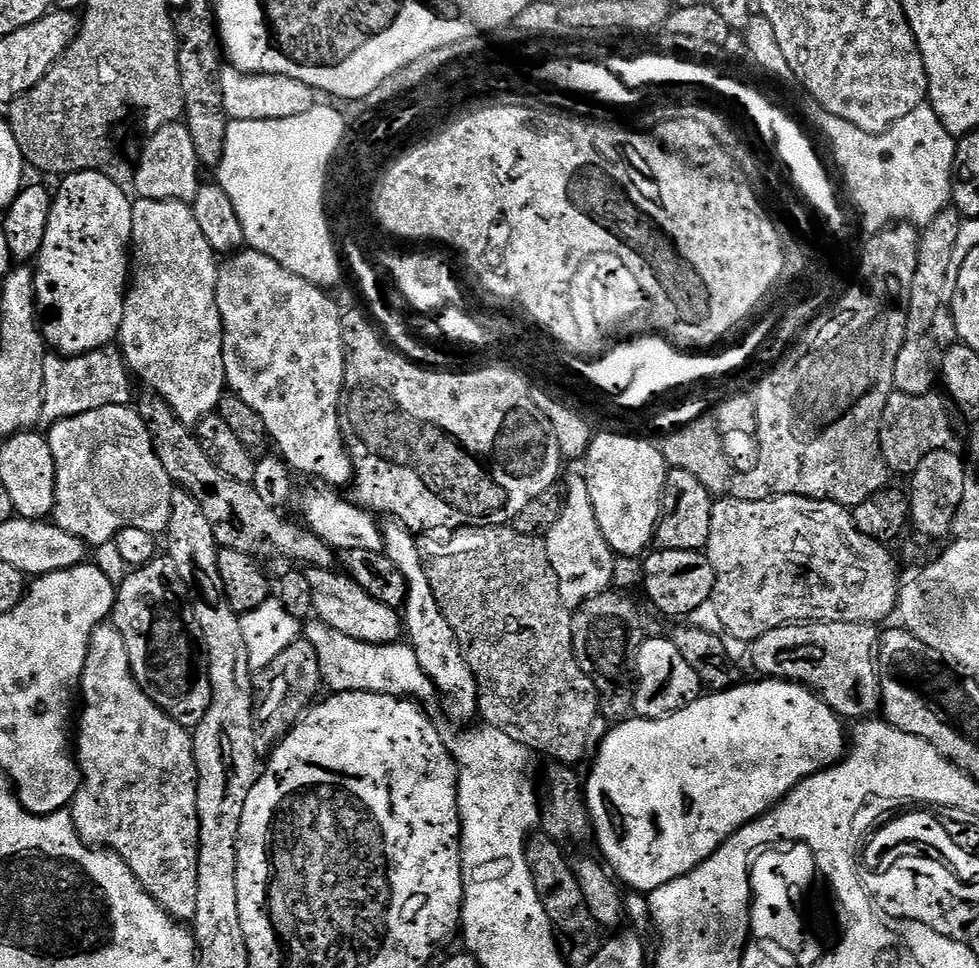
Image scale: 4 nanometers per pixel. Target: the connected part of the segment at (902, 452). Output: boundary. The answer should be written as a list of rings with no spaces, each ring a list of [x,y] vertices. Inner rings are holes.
[[[933,390],[926,394],[893,391],[886,402],[880,423],[880,453],[893,473],[915,473],[926,454],[946,450],[959,453],[962,448],[957,409],[947,395]],[[957,416],[957,417],[956,417]]]

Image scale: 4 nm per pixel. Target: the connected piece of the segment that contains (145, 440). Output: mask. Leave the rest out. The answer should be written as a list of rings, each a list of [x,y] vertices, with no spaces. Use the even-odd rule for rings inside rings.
[[[102,406],[47,429],[56,463],[56,493],[51,519],[89,546],[111,545],[123,528],[160,534],[168,527],[170,481],[154,454],[146,422],[135,407]]]

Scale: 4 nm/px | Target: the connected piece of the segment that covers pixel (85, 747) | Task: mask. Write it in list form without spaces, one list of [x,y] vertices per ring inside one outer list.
[[[105,622],[97,626],[90,638],[90,646],[86,654],[86,666],[82,670],[79,699],[84,699],[84,709],[79,709],[78,724],[80,720],[80,733],[74,736],[74,755],[77,764],[80,765],[80,788],[76,791],[70,805],[72,821],[78,830],[78,834],[89,846],[103,848],[110,852],[116,852],[130,866],[130,870],[138,878],[148,895],[153,896],[168,915],[181,922],[190,922],[196,917],[198,910],[198,766],[194,762],[194,746],[192,745],[192,732],[183,728],[174,718],[167,716],[161,708],[145,692],[142,686],[133,678],[130,670],[130,658],[126,654],[126,642],[122,642],[122,634],[111,622]]]

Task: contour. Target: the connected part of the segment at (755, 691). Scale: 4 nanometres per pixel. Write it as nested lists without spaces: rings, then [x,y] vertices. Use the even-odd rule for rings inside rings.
[[[756,678],[753,684],[741,682],[734,688],[727,688],[724,692],[712,692],[701,695],[699,700],[678,710],[669,716],[663,716],[657,720],[641,720],[639,718],[625,718],[613,723],[612,728],[604,736],[600,749],[596,752],[596,761],[592,764],[592,773],[584,784],[584,799],[588,801],[588,817],[592,819],[592,831],[594,844],[600,847],[599,855],[603,863],[614,873],[615,879],[621,885],[632,887],[636,894],[650,894],[666,882],[672,882],[674,878],[684,876],[690,870],[694,870],[718,846],[728,841],[743,824],[756,820],[763,812],[773,808],[776,803],[784,799],[787,792],[794,786],[798,786],[806,778],[810,778],[819,772],[825,772],[827,768],[833,768],[839,760],[844,759],[846,751],[846,728],[841,717],[835,710],[826,706],[826,702],[820,699],[815,692],[804,687],[803,684],[794,684],[790,680],[774,680],[771,678]]]

